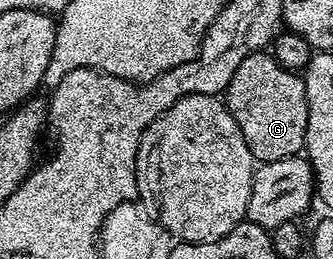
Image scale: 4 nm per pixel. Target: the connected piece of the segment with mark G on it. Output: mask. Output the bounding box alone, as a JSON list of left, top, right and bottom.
[225,51,307,164]

